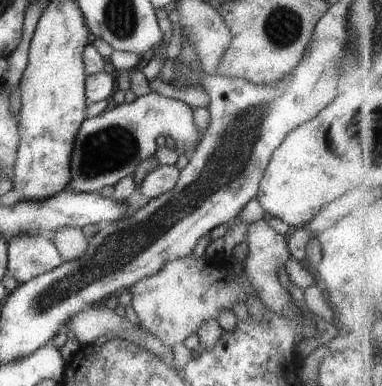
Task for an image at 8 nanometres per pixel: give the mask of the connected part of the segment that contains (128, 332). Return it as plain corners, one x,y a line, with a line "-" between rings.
96,305
84,307
63,325
64,329
72,331
81,346
91,344
97,337
113,334
114,337
145,348
167,365
172,365
170,346
164,346
153,334
141,329
139,325
131,324
124,317
119,317
112,309
94,306

